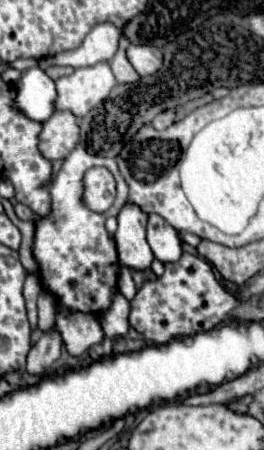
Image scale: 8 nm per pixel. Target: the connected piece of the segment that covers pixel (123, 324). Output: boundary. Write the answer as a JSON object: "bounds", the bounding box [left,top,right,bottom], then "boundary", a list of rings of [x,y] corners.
{"bounds":[99,292,130,340],"boundary":[[[118,292],[116,300],[112,304],[114,306],[106,314],[99,315],[99,320],[102,330],[106,332],[106,336],[110,340],[118,340],[130,328],[130,302]]]}

